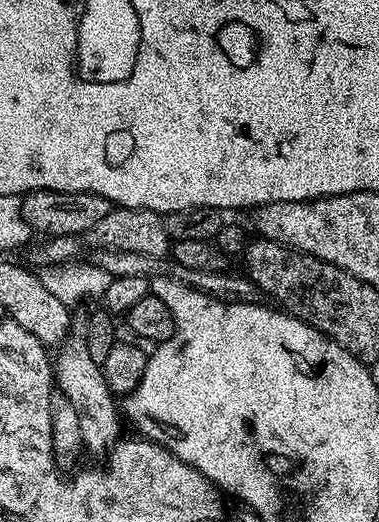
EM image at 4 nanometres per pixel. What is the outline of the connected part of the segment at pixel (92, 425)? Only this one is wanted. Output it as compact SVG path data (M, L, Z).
M74 319L71 331L60 345L61 353L55 356L55 384L56 387L76 406L79 414L79 426L81 427L81 442L86 449L93 452L104 453L112 449L118 440L122 439L121 424L123 416L119 411L119 404L115 401L114 392L109 389L105 376L101 373L101 365L91 358L87 351L85 341L85 320Z

